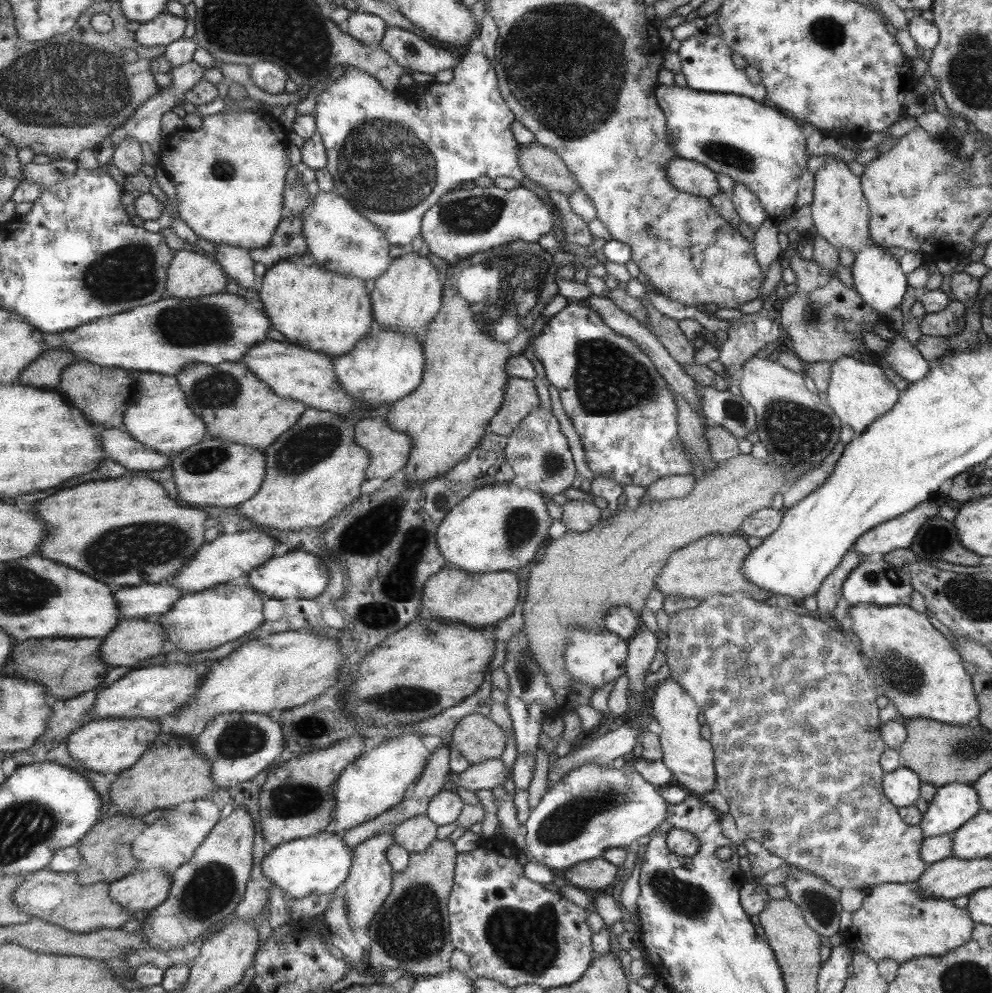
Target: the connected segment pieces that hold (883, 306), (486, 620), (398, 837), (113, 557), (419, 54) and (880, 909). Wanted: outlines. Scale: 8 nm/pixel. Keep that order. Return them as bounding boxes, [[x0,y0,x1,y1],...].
[[850,243,907,315],[421,568,519,628],[392,815,437,853],[37,476,210,590],[377,27,463,75],[842,883,974,965]]

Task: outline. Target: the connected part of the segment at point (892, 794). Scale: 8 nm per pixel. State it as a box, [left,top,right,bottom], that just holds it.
[882,766,920,809]

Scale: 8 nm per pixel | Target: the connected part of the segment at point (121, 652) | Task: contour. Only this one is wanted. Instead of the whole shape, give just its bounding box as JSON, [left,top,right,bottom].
[101,617,167,668]

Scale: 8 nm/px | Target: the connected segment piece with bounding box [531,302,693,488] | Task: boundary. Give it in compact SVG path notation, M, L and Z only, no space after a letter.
M567 302L562 310L549 317L531 346L539 373L559 391L561 407L579 435L590 471L601 472L621 486L637 484L644 488L662 477L693 474L678 436L678 408L674 396L662 373L639 349L639 344L607 327L597 312L585 303Z

